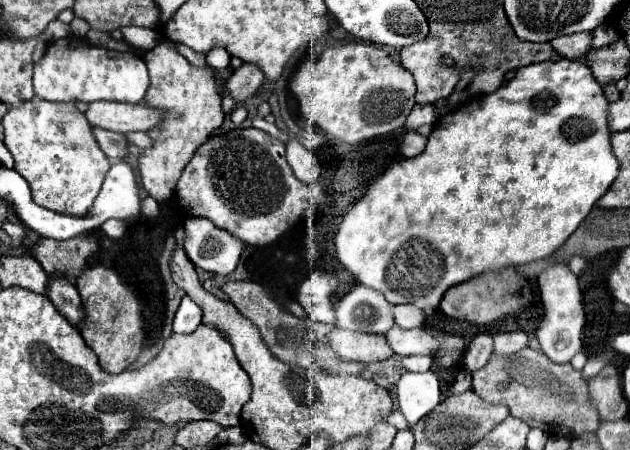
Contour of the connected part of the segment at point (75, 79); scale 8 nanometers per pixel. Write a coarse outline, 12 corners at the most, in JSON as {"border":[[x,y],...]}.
{"border":[[58,38],[34,64],[50,102],[140,104],[136,54]]}

